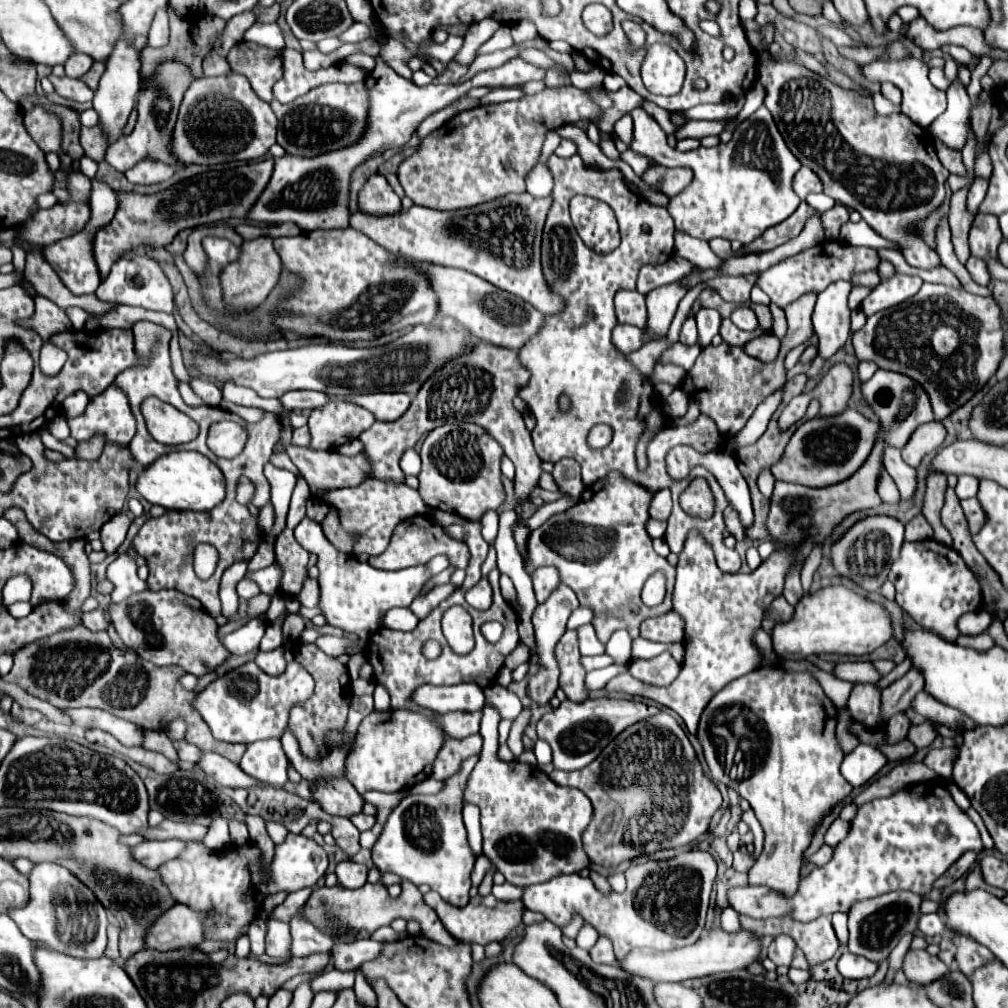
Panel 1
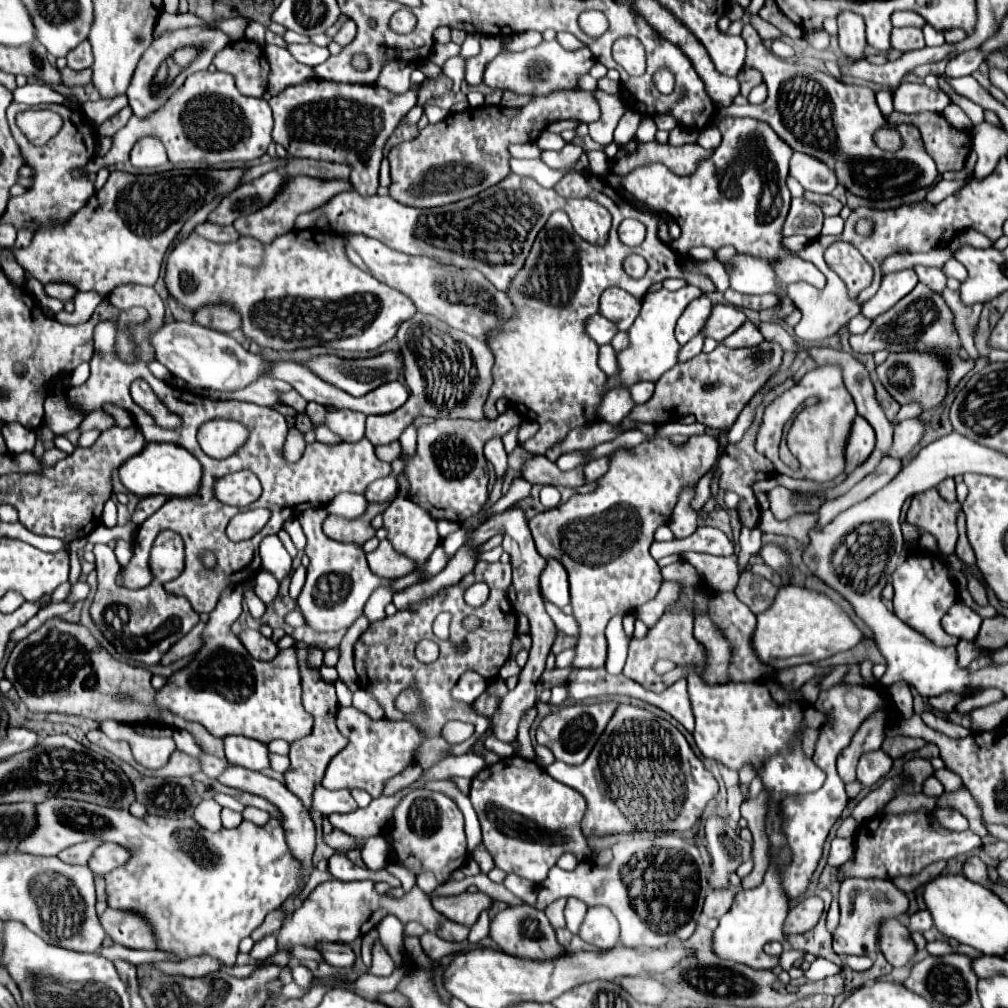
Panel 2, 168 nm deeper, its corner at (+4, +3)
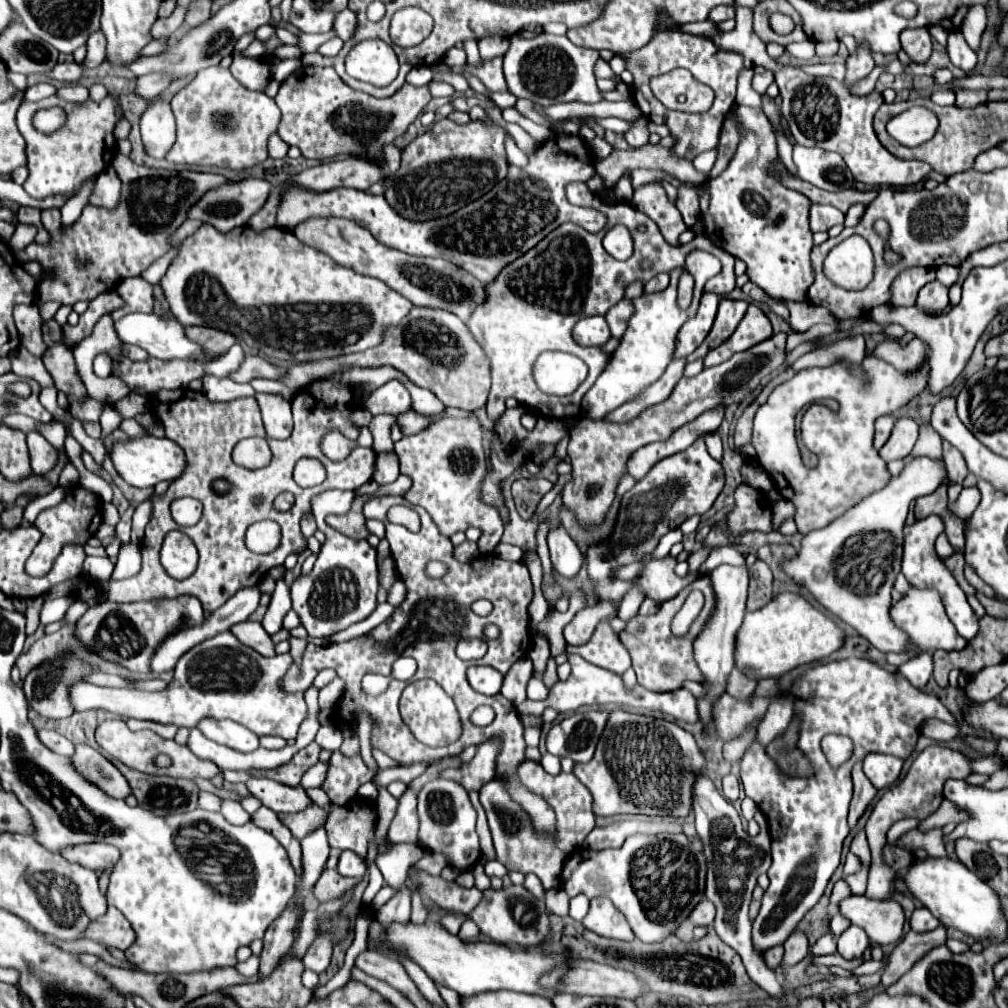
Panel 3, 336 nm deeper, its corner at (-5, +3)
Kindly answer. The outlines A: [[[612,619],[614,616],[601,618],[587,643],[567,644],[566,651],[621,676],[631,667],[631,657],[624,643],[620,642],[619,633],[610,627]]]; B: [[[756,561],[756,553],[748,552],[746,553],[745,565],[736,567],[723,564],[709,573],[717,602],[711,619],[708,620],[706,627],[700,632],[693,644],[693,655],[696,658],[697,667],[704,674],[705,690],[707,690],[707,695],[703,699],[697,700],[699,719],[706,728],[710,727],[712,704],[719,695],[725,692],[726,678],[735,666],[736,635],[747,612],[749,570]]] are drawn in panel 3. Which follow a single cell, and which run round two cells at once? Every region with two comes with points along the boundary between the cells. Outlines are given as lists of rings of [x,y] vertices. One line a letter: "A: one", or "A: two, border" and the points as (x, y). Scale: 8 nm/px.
A: one
B: one

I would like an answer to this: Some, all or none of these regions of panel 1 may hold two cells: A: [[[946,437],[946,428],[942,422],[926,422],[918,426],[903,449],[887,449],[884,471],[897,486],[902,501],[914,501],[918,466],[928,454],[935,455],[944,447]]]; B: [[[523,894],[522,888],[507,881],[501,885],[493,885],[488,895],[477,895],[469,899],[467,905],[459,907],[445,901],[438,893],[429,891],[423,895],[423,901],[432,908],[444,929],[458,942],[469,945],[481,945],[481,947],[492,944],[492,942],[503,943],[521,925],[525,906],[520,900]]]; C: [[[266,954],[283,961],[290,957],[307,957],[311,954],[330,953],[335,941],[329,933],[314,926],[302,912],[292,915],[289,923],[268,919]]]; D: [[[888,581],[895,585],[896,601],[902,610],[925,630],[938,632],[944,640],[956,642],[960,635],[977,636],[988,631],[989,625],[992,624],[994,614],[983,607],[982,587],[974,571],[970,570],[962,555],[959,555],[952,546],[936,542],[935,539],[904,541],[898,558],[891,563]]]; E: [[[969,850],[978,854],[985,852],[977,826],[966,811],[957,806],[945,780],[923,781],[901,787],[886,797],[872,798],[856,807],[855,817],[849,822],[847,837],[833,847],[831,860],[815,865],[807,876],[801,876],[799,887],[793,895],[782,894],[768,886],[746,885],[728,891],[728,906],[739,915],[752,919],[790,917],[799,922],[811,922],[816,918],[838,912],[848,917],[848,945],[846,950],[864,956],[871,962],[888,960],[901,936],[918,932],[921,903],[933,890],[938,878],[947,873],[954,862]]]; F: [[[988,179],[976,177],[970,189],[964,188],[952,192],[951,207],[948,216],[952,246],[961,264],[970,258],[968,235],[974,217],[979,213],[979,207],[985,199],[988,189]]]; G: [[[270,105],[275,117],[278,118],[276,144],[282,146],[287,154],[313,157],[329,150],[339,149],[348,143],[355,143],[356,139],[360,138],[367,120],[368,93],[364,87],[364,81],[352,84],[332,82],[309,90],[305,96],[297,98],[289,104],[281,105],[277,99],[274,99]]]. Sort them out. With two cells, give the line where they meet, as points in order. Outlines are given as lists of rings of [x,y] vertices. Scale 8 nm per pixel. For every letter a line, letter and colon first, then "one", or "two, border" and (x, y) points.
A: two, border (902, 449), (902, 458), (916, 469)
B: two, border (490, 893), (502, 900), (519, 900)
C: two, border (288, 923), (291, 939), (288, 947), (290, 956)
D: two, border (983, 607), (966, 612), (957, 621), (956, 625), (960, 634)
E: two, border (923, 897), (909, 889), (894, 889), (857, 901), (847, 913)
F: two, border (968, 189), (965, 207), (973, 217)
G: one

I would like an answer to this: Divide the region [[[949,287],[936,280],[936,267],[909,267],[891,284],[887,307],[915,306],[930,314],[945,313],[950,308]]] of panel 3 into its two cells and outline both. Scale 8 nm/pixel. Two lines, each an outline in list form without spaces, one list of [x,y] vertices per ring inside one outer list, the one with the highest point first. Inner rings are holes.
[[[909,267],[898,274],[891,284],[891,298],[887,307],[915,306],[918,293],[926,283],[936,280],[936,267]]]
[[[939,280],[926,283],[918,293],[915,307],[930,314],[945,313],[950,308],[949,287]]]

